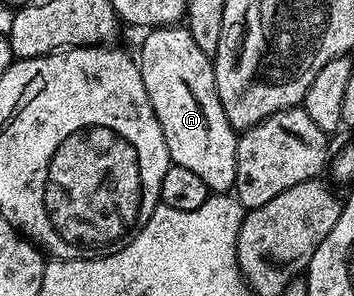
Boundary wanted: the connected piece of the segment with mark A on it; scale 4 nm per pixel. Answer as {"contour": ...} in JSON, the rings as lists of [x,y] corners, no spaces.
{"contour":[[[167,26],[164,28],[152,28],[145,33],[146,36],[142,40],[142,49],[136,52],[136,61],[140,74],[144,78],[144,90],[148,92],[148,98],[152,102],[152,110],[156,114],[156,118],[162,127],[164,134],[164,142],[170,151],[170,159],[175,164],[179,164],[187,174],[200,178],[200,182],[206,189],[214,194],[226,194],[233,189],[234,179],[236,178],[236,154],[238,153],[238,138],[239,133],[228,122],[228,118],[224,114],[224,106],[220,106],[220,98],[216,90],[216,78],[214,77],[214,62],[213,59],[204,50],[200,50],[200,46],[196,46],[196,41],[193,40],[192,34],[185,26]]]}

